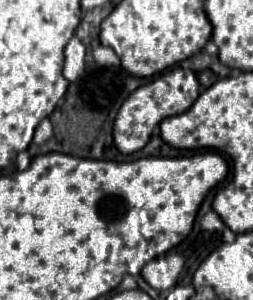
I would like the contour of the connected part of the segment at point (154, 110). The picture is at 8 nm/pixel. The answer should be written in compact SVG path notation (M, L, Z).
M173 67L171 71L161 73L151 83L141 85L125 99L125 103L121 105L115 117L113 139L117 149L121 153L135 153L143 149L145 143L149 141L151 131L161 123L161 119L187 111L195 103L197 97L199 97L199 81L191 69L183 69L183 67Z

